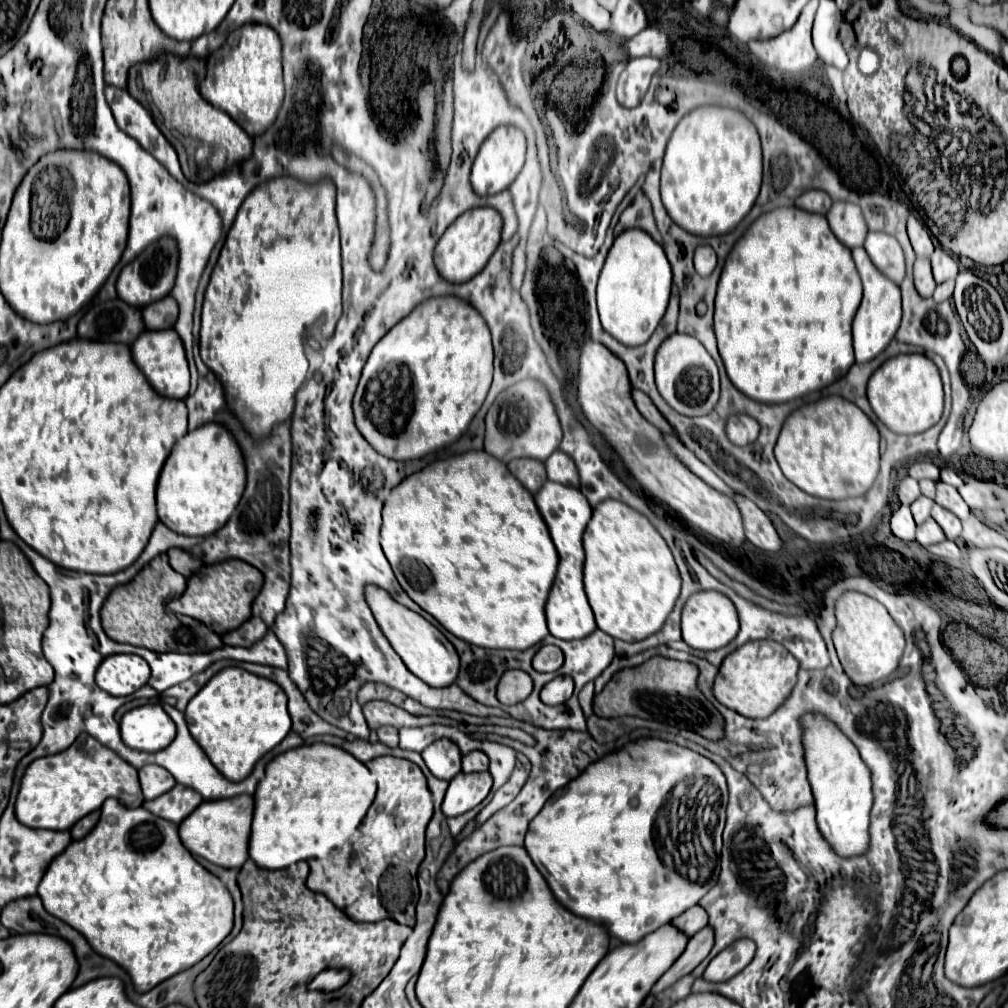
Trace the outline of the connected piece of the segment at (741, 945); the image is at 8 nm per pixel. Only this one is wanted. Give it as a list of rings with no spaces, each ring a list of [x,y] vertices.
[[[737,940],[723,952],[719,952],[703,972],[707,982],[727,982],[735,974],[739,974],[755,956],[753,940]]]

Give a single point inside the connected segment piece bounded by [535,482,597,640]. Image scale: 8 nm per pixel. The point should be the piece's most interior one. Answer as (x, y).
(566, 512)

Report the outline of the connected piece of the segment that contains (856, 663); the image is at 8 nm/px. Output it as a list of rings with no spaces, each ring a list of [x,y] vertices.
[[[845,592],[837,600],[835,616],[837,628],[833,630],[833,642],[841,666],[855,686],[871,686],[873,682],[889,678],[899,668],[905,636],[883,604],[861,592]]]

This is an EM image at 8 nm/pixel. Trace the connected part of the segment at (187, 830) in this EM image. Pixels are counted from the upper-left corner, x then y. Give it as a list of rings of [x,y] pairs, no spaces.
[[[241,794],[229,800],[213,800],[213,802],[201,802],[193,814],[189,814],[179,824],[179,838],[183,846],[211,864],[217,864],[221,868],[241,868],[245,864],[247,856],[247,844],[251,834],[251,818],[253,818],[253,796]]]

